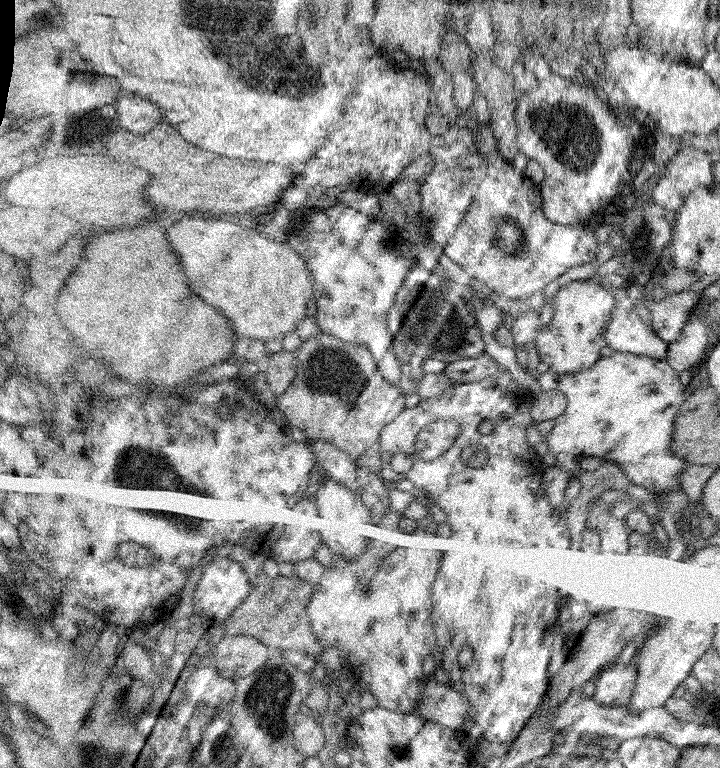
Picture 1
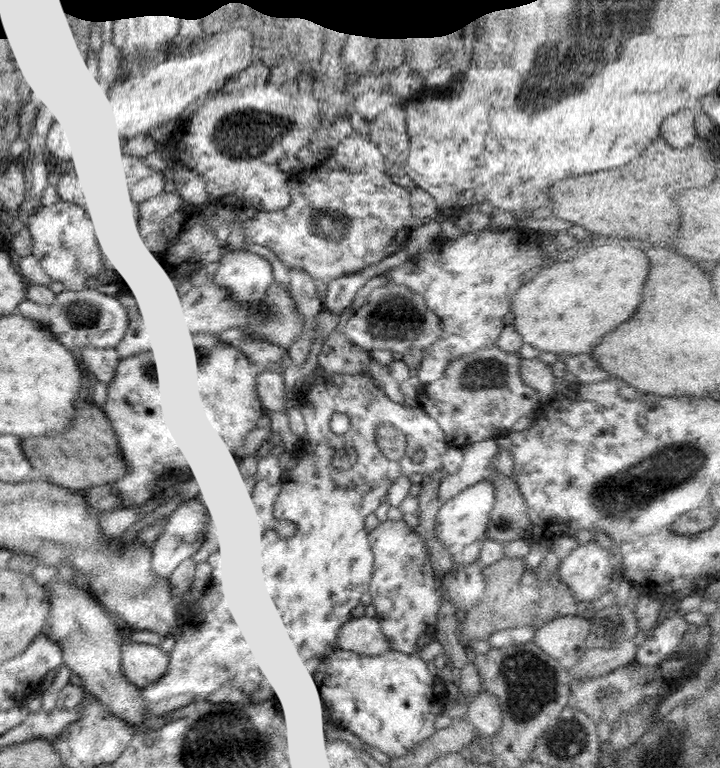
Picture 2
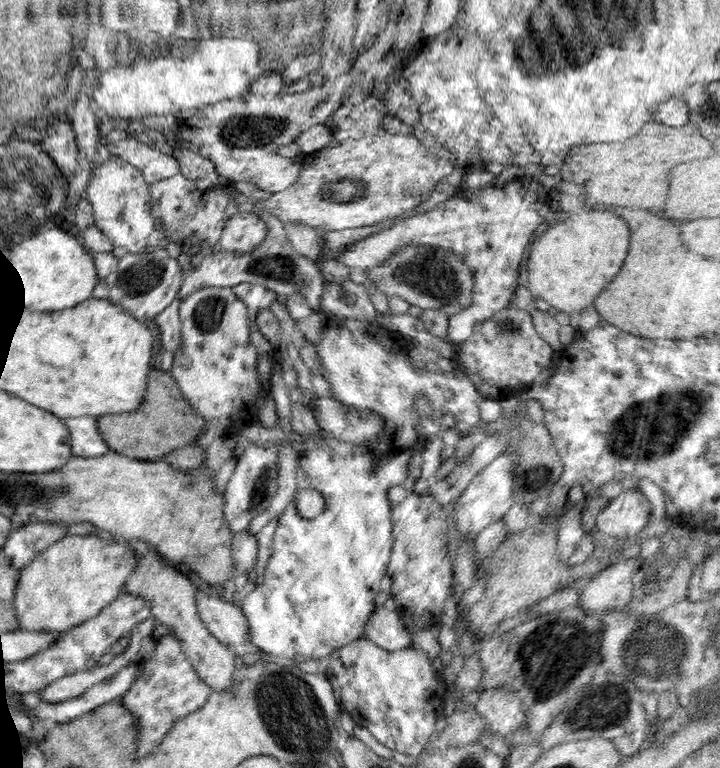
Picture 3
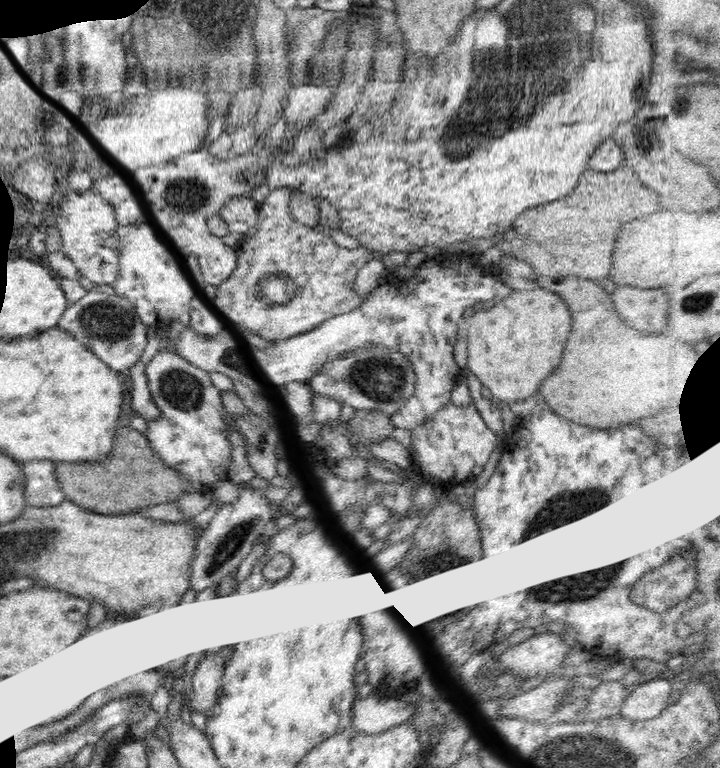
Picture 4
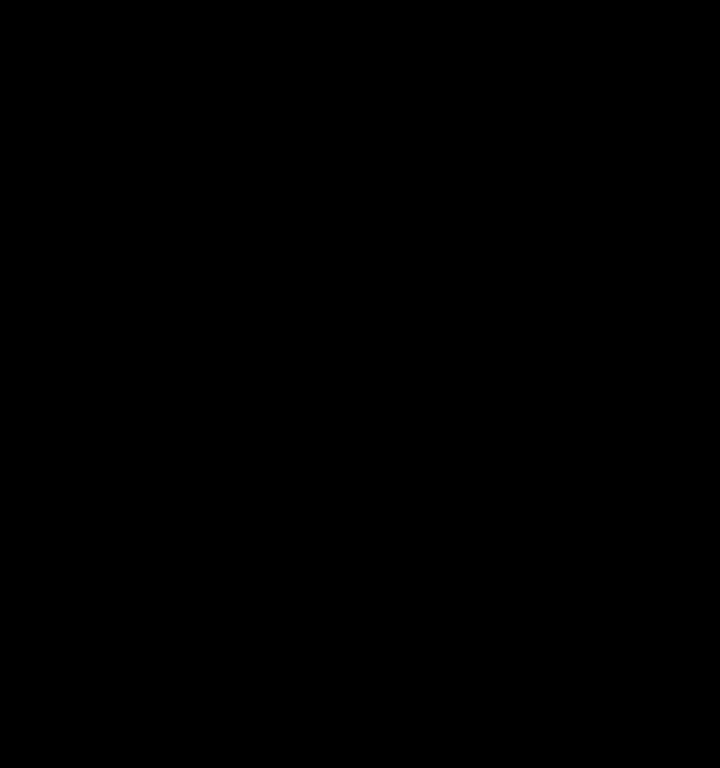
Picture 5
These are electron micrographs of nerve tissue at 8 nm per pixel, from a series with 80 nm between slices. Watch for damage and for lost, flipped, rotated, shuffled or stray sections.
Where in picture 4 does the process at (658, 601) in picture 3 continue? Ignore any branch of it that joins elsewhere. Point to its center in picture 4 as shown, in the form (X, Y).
(607, 696)

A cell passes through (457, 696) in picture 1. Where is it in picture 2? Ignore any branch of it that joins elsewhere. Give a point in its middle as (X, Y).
(361, 636)

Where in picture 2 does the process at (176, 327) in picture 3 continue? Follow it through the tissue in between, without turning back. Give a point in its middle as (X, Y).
(101, 363)

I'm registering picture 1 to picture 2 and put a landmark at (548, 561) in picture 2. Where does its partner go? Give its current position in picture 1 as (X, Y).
(259, 582)

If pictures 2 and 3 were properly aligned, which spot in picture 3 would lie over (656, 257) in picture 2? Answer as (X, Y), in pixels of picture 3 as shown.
(635, 219)

